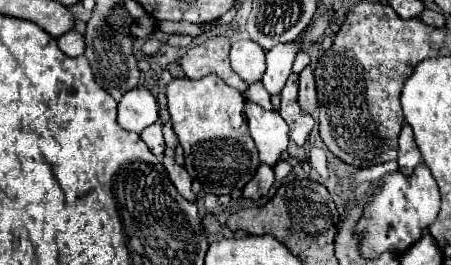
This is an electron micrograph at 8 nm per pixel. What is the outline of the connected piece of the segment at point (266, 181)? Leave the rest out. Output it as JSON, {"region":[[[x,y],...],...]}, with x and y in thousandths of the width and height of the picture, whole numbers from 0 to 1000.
{"region":[[[579,623],[561,675],[548,691],[548,706],[539,706],[539,743],[570,758],[596,728],[601,698],[605,698],[605,630]]]}

